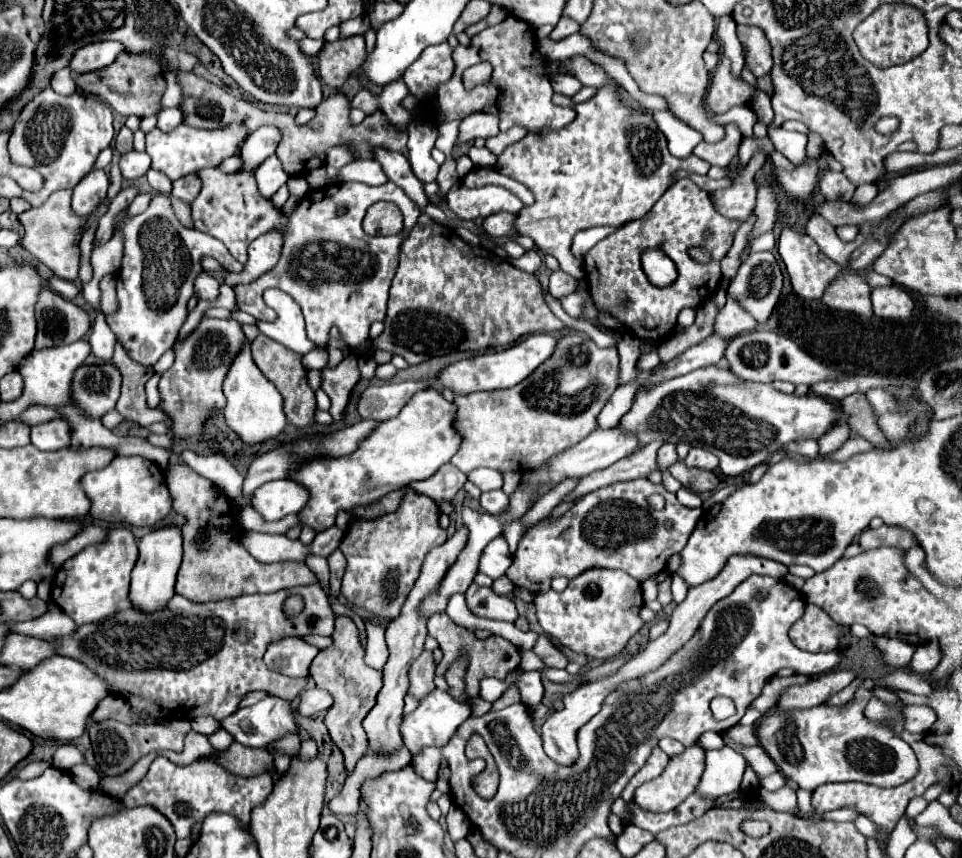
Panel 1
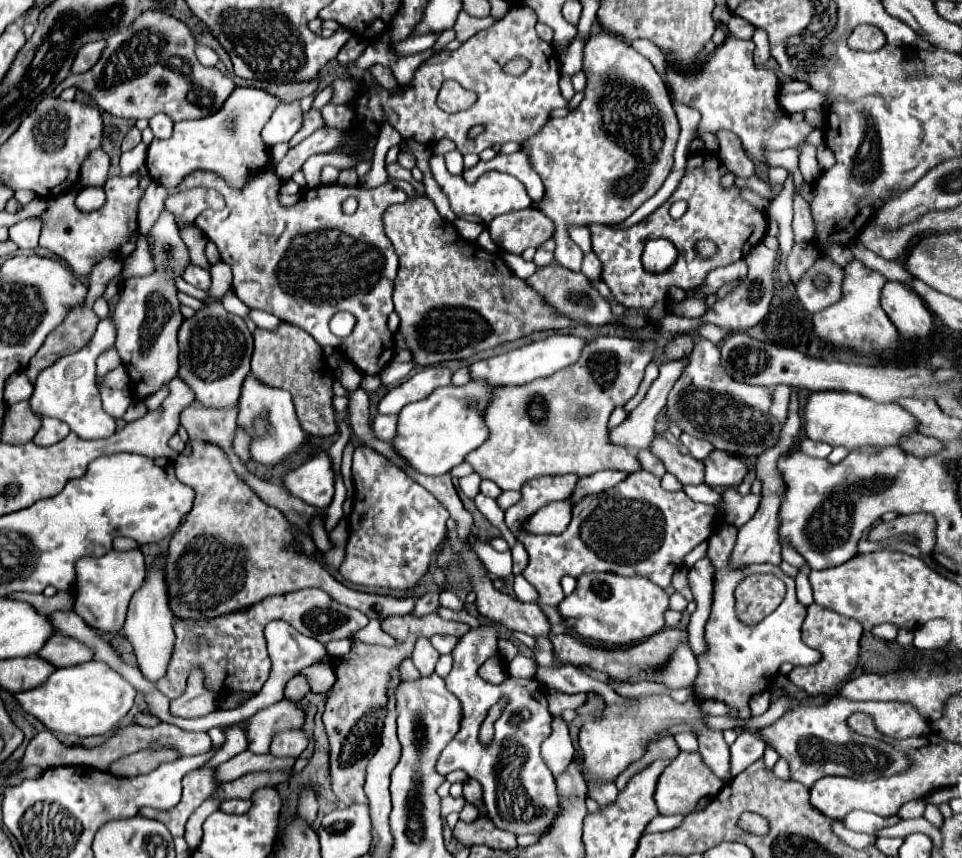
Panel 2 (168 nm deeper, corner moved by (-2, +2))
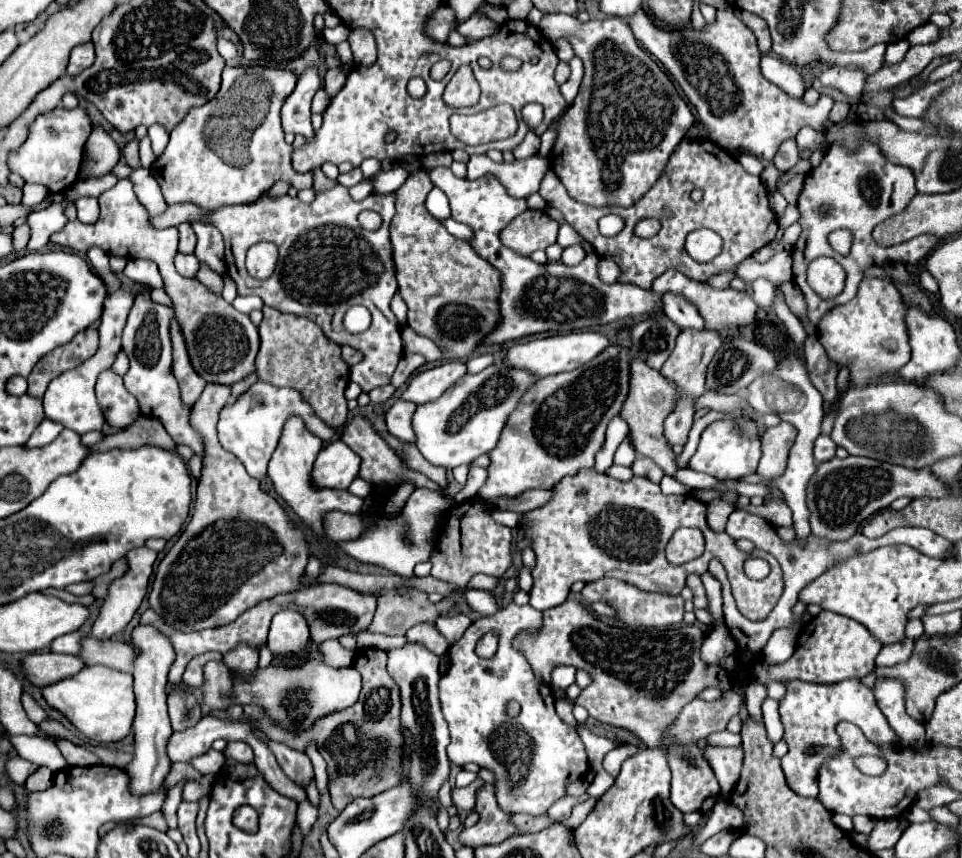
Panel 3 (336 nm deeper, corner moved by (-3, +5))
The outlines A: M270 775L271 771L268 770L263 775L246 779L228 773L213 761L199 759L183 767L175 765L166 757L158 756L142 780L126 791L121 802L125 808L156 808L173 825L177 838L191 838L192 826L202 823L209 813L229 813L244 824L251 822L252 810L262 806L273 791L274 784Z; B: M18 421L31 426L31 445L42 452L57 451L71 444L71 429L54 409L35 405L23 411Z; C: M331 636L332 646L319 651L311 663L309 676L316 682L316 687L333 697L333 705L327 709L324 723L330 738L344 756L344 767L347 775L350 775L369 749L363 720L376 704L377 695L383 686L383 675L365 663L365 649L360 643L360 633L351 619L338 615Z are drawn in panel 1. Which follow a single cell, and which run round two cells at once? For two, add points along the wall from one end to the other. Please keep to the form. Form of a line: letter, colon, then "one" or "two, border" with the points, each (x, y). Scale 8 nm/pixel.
A: one
B: two, border (60, 418), (49, 418), (31, 426)
C: one

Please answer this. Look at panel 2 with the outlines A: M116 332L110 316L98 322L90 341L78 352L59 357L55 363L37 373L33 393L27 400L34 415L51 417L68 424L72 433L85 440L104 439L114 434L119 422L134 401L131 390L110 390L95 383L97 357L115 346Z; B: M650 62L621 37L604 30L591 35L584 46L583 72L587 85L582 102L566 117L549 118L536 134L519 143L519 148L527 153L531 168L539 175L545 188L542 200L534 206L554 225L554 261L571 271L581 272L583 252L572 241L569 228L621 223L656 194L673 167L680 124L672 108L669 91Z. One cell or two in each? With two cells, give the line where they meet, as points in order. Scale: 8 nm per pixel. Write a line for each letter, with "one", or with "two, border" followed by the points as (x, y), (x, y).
A: two, border (99, 386), (98, 392), (103, 408), (118, 422)
B: one

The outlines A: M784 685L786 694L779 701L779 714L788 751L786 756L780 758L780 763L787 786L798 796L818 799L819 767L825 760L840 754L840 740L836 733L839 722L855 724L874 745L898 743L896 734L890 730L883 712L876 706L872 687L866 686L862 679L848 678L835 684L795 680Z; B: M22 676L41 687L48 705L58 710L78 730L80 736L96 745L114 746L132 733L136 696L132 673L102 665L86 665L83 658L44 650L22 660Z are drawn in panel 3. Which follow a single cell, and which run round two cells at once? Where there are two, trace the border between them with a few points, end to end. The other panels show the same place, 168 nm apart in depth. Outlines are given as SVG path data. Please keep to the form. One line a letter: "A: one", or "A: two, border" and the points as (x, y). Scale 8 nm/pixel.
A: one
B: two, border (86, 667), (83, 667), (70, 677), (65, 677), (41, 688)

